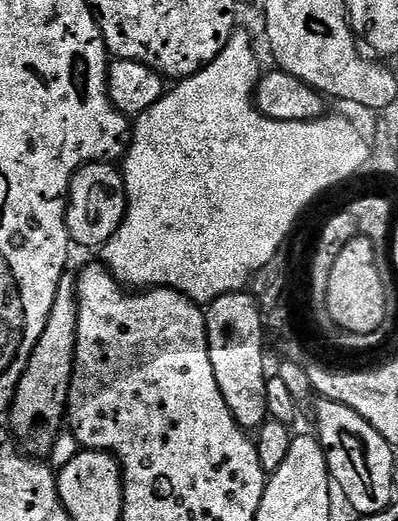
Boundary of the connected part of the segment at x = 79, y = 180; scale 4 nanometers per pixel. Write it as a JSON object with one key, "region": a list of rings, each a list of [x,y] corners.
{"region":[[[88,163],[85,167],[79,167],[76,176],[72,179],[72,184],[68,190],[68,237],[73,244],[80,247],[103,248],[109,237],[119,229],[124,220],[124,215],[128,212],[128,197],[126,195],[126,185],[124,176],[111,163]]]}

